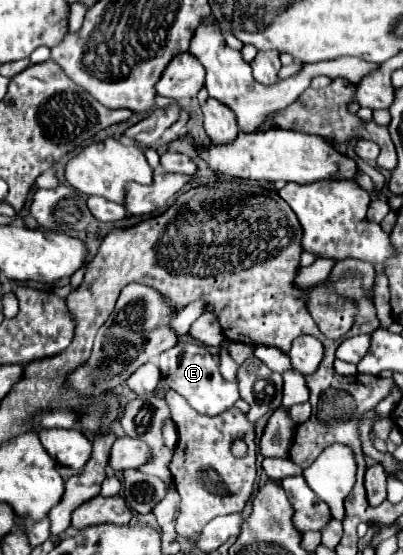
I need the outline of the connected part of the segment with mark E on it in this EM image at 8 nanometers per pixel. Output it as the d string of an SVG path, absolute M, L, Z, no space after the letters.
M178 343L166 353L158 357L158 367L162 371L164 381L180 393L192 409L196 409L202 415L216 415L226 409L230 409L238 399L238 387L230 381L226 381L218 371L218 359L210 353L210 349L202 343Z

